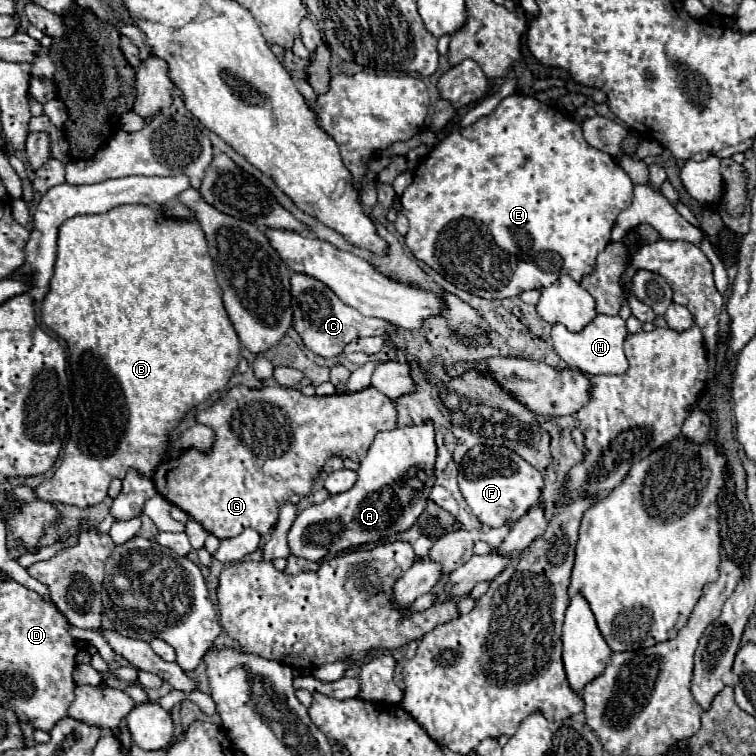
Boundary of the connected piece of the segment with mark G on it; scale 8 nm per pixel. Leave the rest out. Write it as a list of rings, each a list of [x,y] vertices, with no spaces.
[[[235,386],[225,394],[223,404],[213,404],[211,408],[197,412],[195,420],[215,432],[213,446],[207,452],[189,448],[177,458],[161,462],[151,480],[165,500],[179,506],[207,532],[223,540],[241,534],[245,528],[267,534],[275,526],[279,508],[283,504],[297,504],[311,492],[315,478],[329,458],[339,456],[343,460],[349,458],[361,462],[375,434],[381,430],[393,430],[397,426],[397,412],[393,400],[373,386],[359,392],[333,396],[303,396],[297,388],[285,386],[267,386],[259,390]]]

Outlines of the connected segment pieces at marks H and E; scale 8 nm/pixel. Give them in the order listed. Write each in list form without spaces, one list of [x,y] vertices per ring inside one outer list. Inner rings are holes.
[[[595,316],[581,332],[573,334],[563,324],[553,324],[551,340],[561,356],[563,362],[567,362],[569,368],[577,368],[589,376],[593,374],[623,374],[627,370],[627,358],[623,354],[623,342],[627,336],[625,320],[621,316]]]
[[[513,94],[513,96],[503,98],[501,104],[493,110],[493,114],[489,114],[487,118],[483,116],[469,128],[457,130],[457,132],[449,134],[443,142],[435,144],[435,148],[429,152],[429,156],[421,160],[421,164],[415,170],[415,178],[413,178],[411,186],[401,196],[403,214],[409,220],[409,232],[405,234],[405,244],[409,246],[409,250],[413,252],[413,256],[417,260],[431,266],[435,272],[439,272],[445,280],[449,280],[457,288],[467,290],[467,292],[487,298],[487,300],[511,298],[511,296],[519,296],[525,290],[547,288],[561,274],[569,274],[573,280],[579,282],[583,274],[593,270],[597,254],[601,250],[605,250],[605,246],[611,240],[611,228],[613,228],[619,212],[631,204],[631,198],[633,198],[631,178],[625,174],[625,170],[621,166],[615,164],[615,160],[609,154],[605,154],[593,146],[587,146],[581,126],[577,122],[565,118],[561,112],[557,112],[553,108],[547,108],[545,104],[541,104],[539,100],[535,100],[531,96]]]

